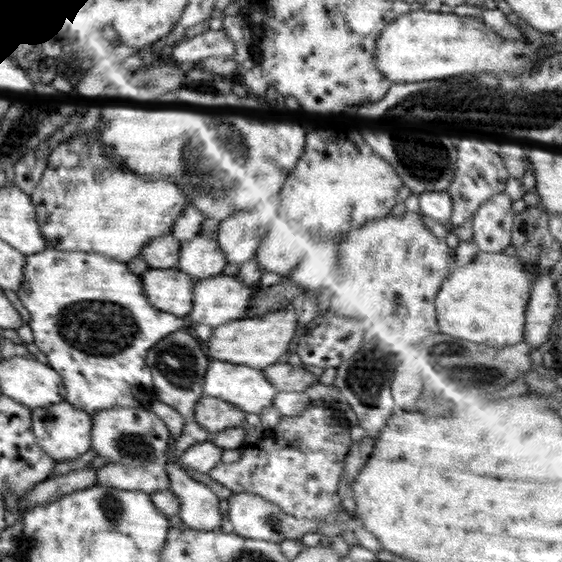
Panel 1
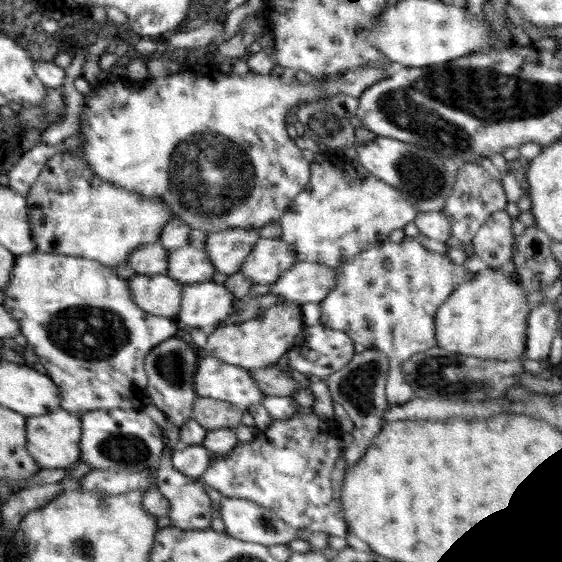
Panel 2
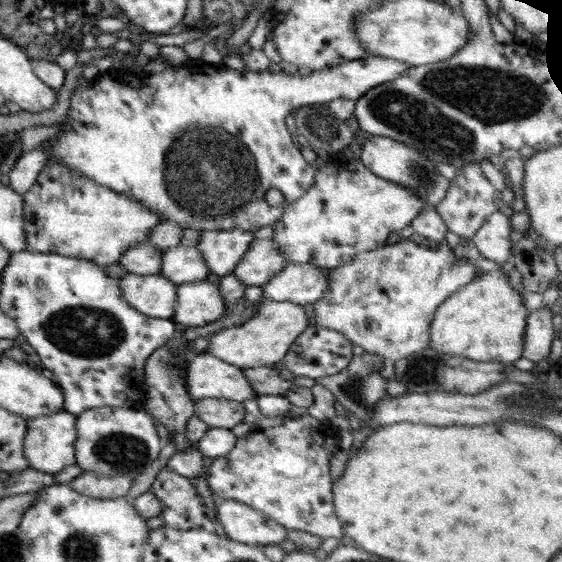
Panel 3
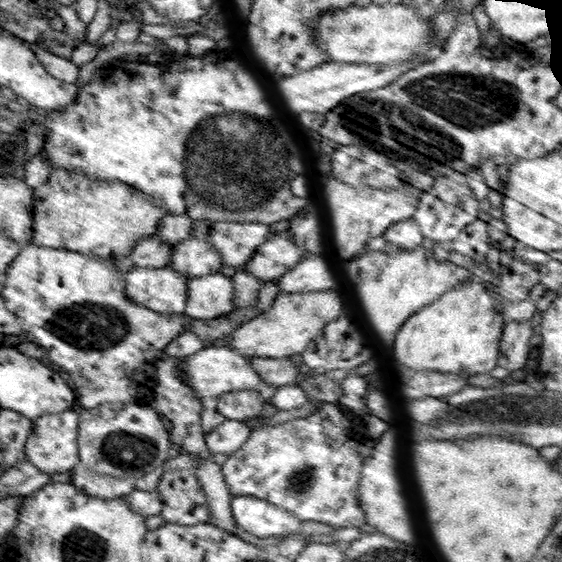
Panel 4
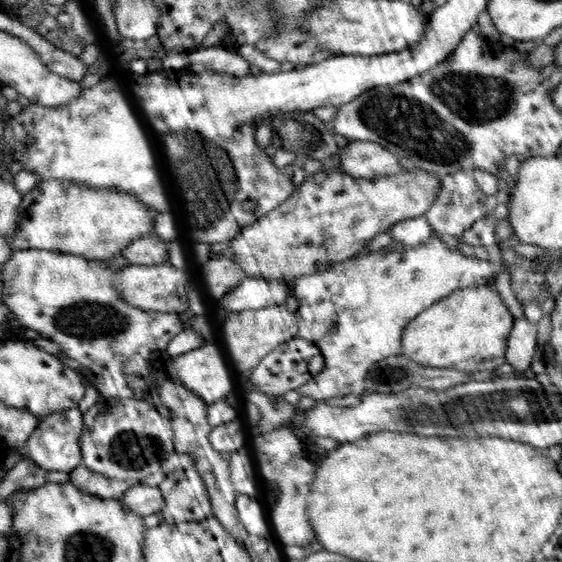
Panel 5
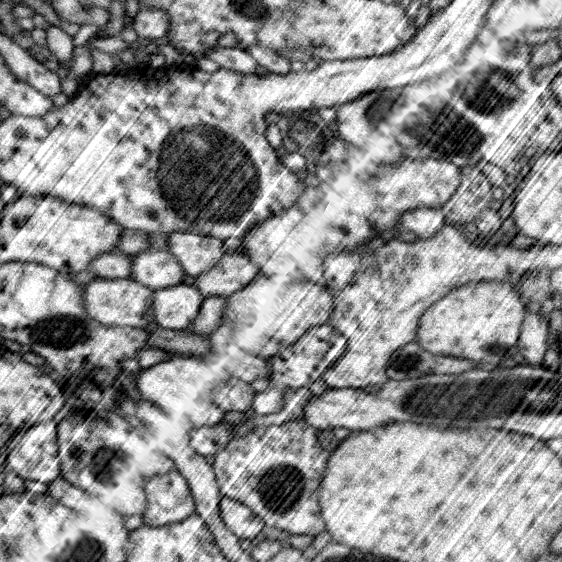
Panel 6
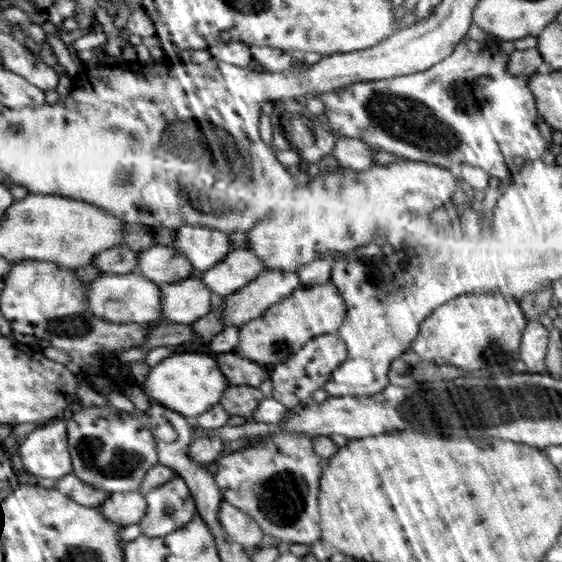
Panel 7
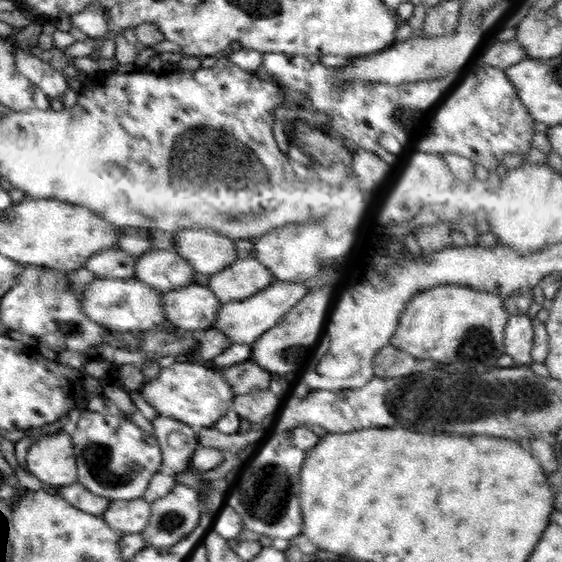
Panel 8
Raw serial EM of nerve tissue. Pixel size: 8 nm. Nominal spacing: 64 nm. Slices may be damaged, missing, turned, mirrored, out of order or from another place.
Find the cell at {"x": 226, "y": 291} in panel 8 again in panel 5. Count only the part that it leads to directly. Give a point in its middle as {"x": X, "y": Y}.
{"x": 222, "y": 275}

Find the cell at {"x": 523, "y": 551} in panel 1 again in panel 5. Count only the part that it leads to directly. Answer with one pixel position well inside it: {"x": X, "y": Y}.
{"x": 462, "y": 514}

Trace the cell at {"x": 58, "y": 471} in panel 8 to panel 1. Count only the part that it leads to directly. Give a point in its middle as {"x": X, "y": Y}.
{"x": 63, "y": 432}

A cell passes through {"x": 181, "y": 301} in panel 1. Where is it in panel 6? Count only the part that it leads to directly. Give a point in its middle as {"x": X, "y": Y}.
{"x": 112, "y": 302}

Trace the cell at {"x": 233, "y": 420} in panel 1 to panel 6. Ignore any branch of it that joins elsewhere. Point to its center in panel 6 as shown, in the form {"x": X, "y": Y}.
{"x": 238, "y": 396}

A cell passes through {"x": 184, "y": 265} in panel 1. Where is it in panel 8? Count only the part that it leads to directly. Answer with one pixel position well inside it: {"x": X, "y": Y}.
{"x": 163, "y": 270}

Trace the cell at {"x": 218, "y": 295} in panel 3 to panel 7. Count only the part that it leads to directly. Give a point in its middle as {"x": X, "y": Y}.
{"x": 187, "y": 302}

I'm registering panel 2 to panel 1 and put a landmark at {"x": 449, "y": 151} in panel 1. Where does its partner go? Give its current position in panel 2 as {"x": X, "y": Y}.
{"x": 450, "y": 175}

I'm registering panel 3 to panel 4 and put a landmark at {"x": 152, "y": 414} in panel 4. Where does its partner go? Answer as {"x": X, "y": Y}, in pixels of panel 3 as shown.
{"x": 143, "y": 417}

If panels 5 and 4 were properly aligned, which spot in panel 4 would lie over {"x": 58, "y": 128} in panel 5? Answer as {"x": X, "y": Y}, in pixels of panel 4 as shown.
{"x": 60, "y": 128}

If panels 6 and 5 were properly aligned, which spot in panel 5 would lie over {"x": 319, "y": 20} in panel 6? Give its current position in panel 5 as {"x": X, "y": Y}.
{"x": 316, "y": 17}

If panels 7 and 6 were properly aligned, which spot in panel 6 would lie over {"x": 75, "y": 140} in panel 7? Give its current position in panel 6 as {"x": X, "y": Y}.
{"x": 79, "y": 145}

